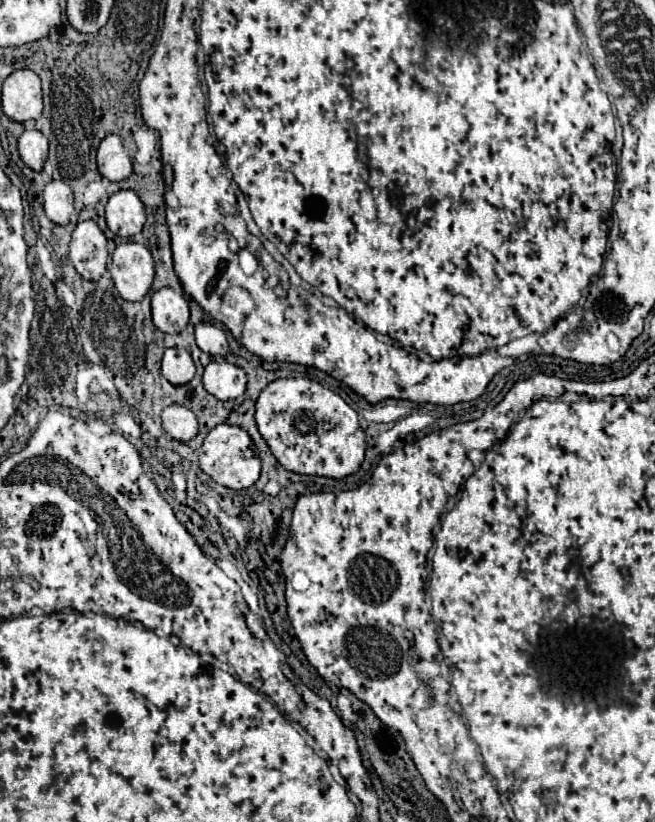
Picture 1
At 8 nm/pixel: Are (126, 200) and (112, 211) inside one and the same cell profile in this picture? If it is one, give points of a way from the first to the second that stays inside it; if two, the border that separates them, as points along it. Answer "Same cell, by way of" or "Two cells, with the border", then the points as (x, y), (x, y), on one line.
Same cell, by way of (118, 203)

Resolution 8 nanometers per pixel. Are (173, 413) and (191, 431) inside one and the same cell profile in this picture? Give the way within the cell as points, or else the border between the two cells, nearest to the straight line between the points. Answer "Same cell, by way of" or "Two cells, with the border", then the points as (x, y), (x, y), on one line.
Same cell, by way of (180, 423)

